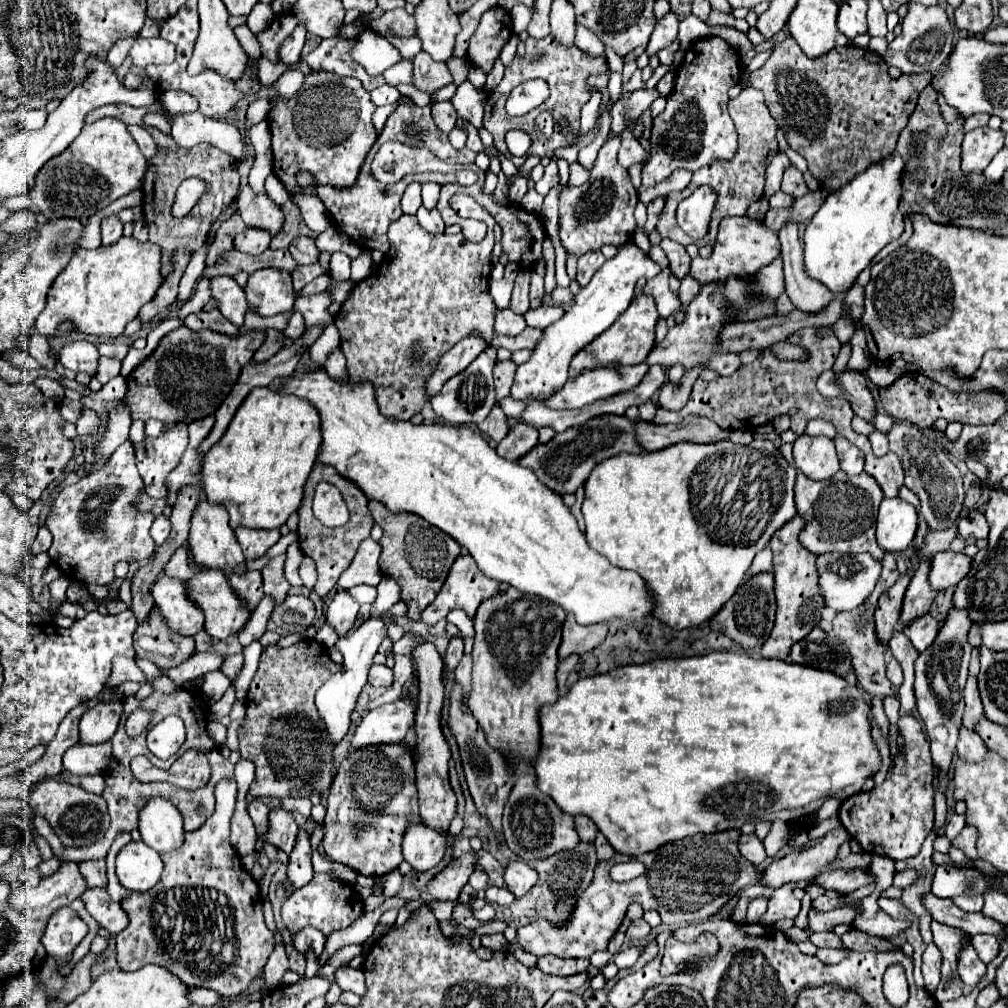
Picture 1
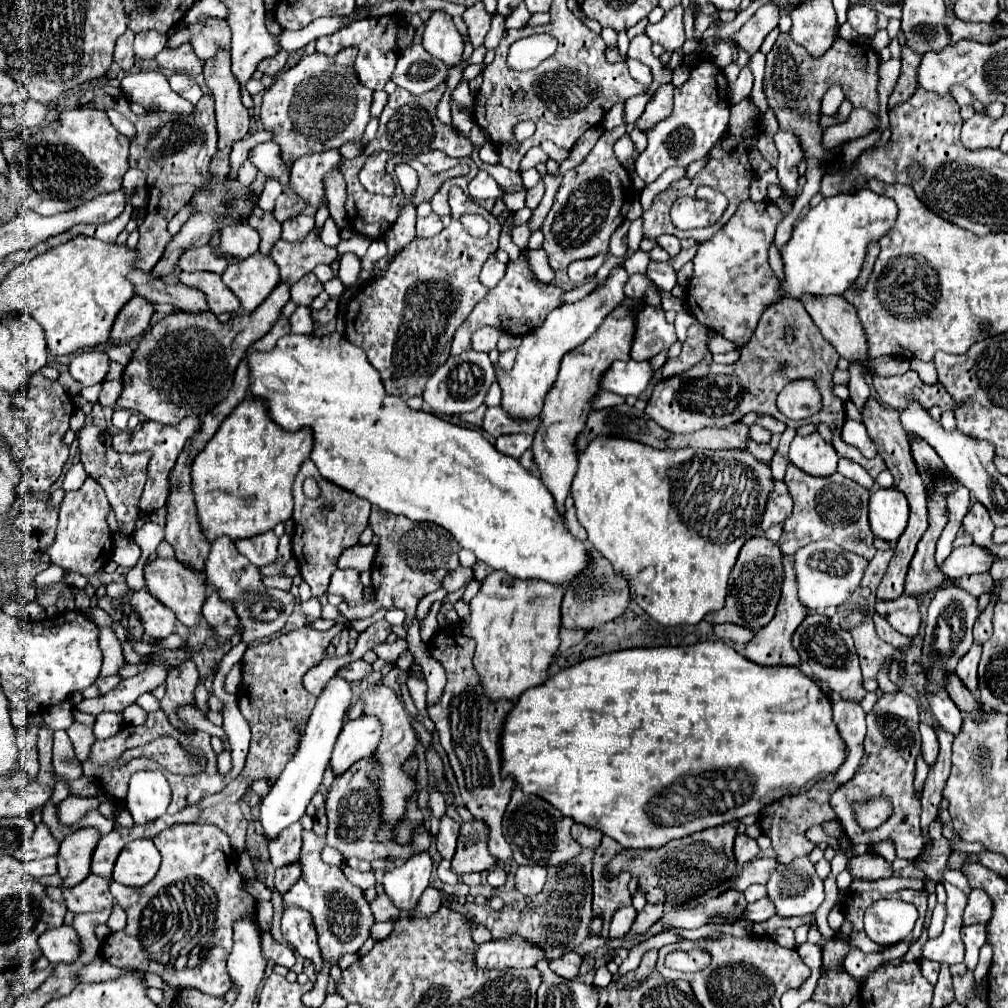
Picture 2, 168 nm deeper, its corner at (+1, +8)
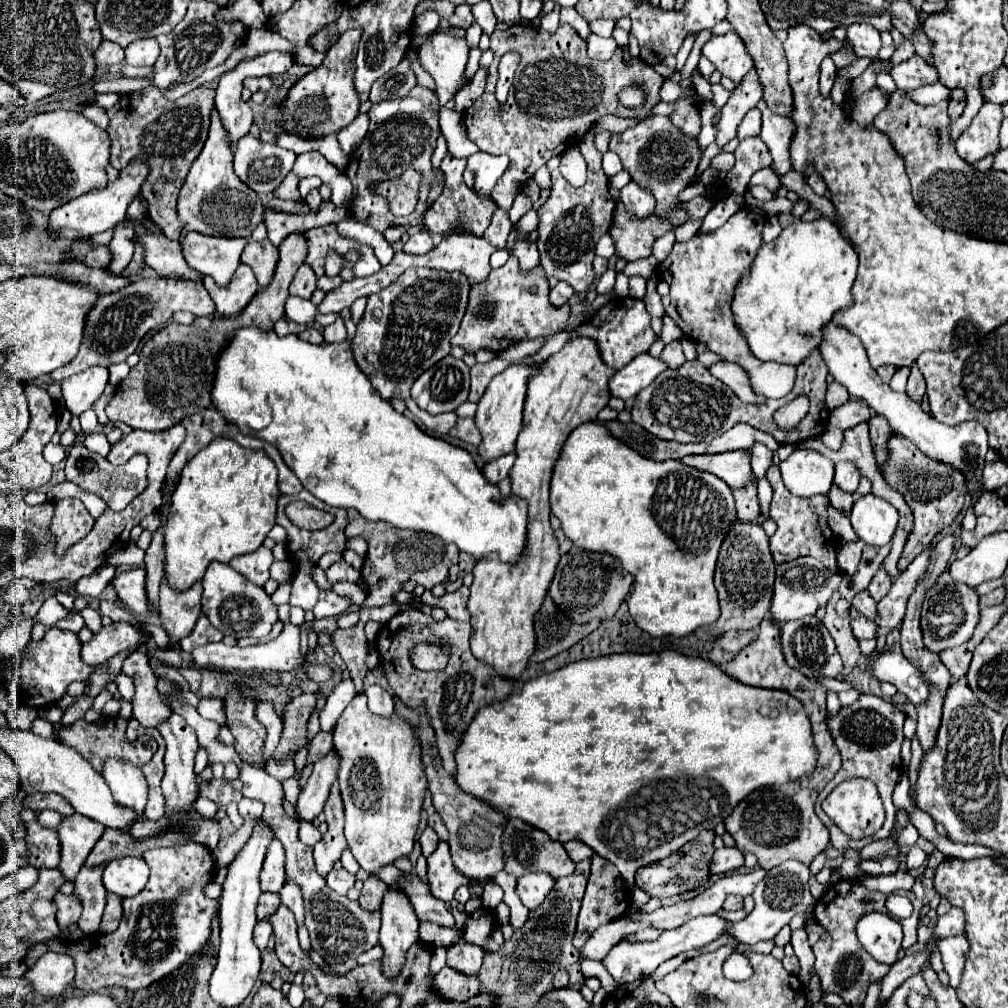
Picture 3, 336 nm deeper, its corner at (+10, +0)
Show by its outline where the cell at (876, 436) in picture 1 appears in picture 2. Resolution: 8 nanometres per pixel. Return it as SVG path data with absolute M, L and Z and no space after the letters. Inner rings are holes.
M851 418L845 420L843 428L841 428L841 438L845 444L855 446L865 458L875 458L875 444L871 442L871 438L867 438L867 430L861 422L855 422Z

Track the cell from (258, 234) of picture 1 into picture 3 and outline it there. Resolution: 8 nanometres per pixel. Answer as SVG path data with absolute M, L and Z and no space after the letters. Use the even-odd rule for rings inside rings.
M188 232L182 238L186 262L204 276L212 276L218 286L226 286L230 282L232 274L240 266L244 246L244 238L216 238L198 232Z

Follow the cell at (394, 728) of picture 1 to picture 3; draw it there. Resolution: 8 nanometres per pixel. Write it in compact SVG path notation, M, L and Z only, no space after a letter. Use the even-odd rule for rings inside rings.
M334 748L314 764L312 776L302 788L296 804L300 820L312 822L322 812L324 802L330 794L330 786L338 778L338 766L340 766L340 758Z

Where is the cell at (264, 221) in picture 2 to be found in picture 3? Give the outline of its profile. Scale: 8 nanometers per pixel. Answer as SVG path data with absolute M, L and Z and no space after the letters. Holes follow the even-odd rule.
M250 238L242 252L242 262L254 270L260 288L264 288L272 280L272 274L278 262L278 248L268 240L256 242Z

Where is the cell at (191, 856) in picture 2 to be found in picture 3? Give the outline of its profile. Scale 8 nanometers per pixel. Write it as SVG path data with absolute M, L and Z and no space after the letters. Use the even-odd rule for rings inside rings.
M198 842L170 846L170 848L152 848L142 854L146 864L150 866L150 880L146 888L132 898L122 900L124 916L116 932L112 934L88 934L84 940L66 944L66 942L50 942L50 950L54 952L72 952L76 960L76 988L84 992L98 992L108 986L122 986L128 990L144 990L154 982L166 978L180 966L184 966L192 956L198 956L212 942L212 922L214 914L220 910L220 898L208 898L204 894L204 886L214 880L216 862L210 850L198 846Z

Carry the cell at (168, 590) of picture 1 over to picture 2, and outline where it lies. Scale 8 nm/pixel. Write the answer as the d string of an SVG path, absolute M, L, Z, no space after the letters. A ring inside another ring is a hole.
M145 588L131 594L129 604L131 612L139 616L149 640L161 640L173 634L175 614L171 614L161 602L155 602L155 598L151 598L151 594L147 594Z

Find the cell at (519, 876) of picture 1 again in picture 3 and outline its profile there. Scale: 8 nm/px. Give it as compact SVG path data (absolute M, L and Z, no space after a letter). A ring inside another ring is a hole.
M544 872L538 874L526 874L522 878L518 878L516 884L516 894L522 900L522 904L530 910L534 910L536 906L542 904L542 900L546 898L546 894L552 890L554 886L554 878L550 878Z

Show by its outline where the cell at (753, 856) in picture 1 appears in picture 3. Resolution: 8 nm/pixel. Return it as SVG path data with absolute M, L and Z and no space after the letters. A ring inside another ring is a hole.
M720 848L714 852L714 860L710 864L710 874L724 874L744 866L744 854L738 848Z

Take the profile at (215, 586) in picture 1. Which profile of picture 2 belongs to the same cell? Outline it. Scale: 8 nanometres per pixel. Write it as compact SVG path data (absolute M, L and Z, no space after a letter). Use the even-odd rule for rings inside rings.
M157 558L157 560L143 566L143 578L145 578L145 588L161 604L165 604L171 612L175 612L179 622L183 622L185 626L191 626L191 628L195 628L199 624L199 620L203 618L199 614L199 610L203 608L203 598L205 598L205 590L207 590L207 582L205 582L203 572L195 572L191 568L185 568L175 558Z

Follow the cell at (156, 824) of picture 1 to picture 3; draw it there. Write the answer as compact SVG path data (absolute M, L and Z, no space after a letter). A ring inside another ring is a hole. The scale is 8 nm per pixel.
M108 760L104 764L102 772L106 784L112 790L114 800L124 806L132 808L136 814L144 814L146 802L148 802L148 782L140 768L120 762L120 760Z

